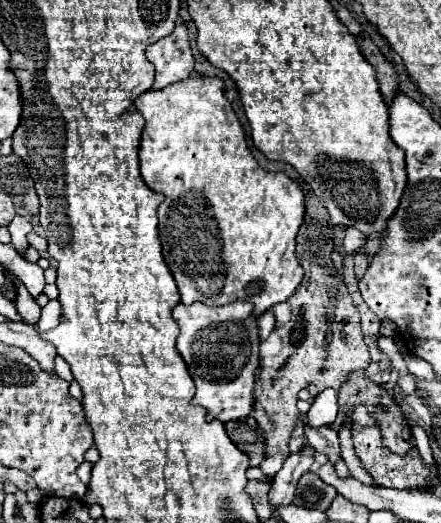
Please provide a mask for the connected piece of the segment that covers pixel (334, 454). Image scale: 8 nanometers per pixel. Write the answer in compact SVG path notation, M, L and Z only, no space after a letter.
M304 417L304 435L306 441L312 449L328 455L330 463L334 465L340 459L340 441L338 441L338 433L330 427L330 425L322 425L322 427L310 427L306 417Z

